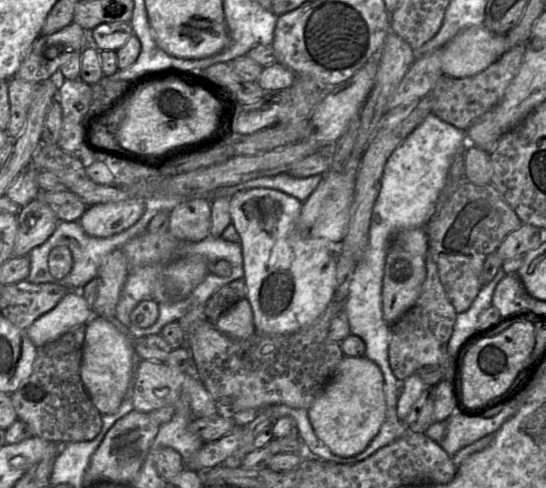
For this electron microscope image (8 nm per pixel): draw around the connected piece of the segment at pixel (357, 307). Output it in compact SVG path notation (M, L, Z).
M429 114L392 152L385 164L379 194L372 210L368 248L356 266L344 302L344 314L349 322L351 334L359 336L366 344L365 357L373 361L383 374L386 421L363 452L352 457L340 457L340 464L361 462L405 435L408 431L403 422L414 403L429 389L428 385L414 373L402 382L402 394L397 398L399 380L393 374L389 362L390 325L384 320L382 311L386 253L389 239L394 233L402 229L425 227L435 215L436 202L446 183L449 168L465 143L467 142L464 132L434 114Z

